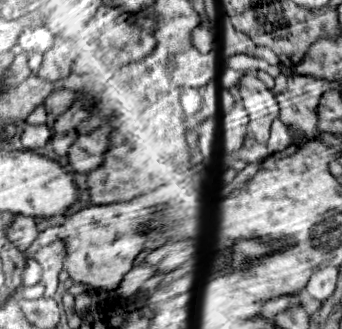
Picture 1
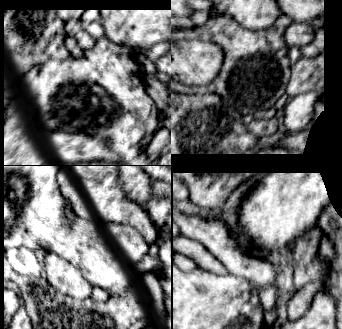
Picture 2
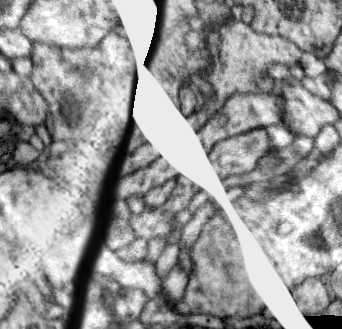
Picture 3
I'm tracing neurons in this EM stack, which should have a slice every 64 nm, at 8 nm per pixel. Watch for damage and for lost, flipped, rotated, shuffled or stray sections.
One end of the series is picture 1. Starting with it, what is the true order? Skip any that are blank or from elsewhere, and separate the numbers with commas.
1, 3, 2

